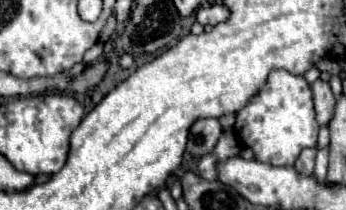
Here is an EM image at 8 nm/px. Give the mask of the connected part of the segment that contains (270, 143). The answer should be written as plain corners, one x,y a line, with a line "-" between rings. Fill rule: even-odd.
274,70
266,86
250,100
250,106
236,114
234,132
244,146
252,148
258,162
270,166
294,166
294,160
304,148
316,148
318,122
312,106
312,90
302,76
286,74
286,70

